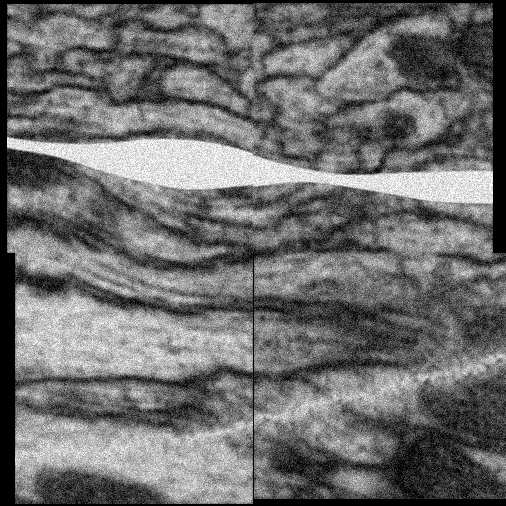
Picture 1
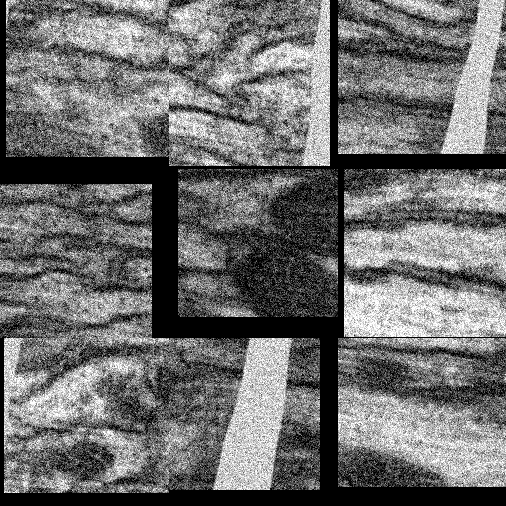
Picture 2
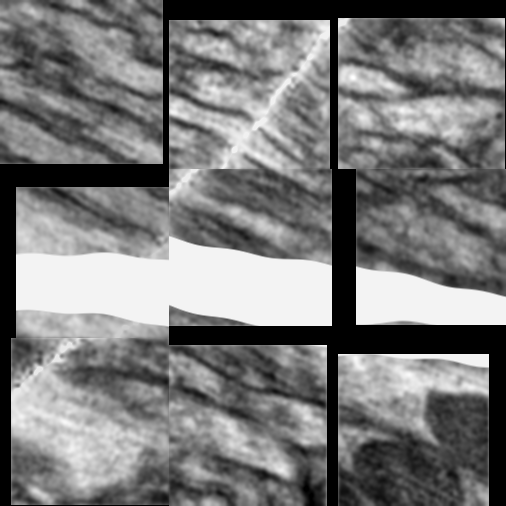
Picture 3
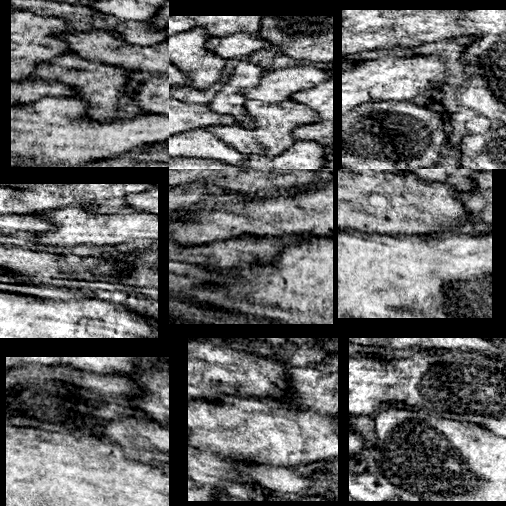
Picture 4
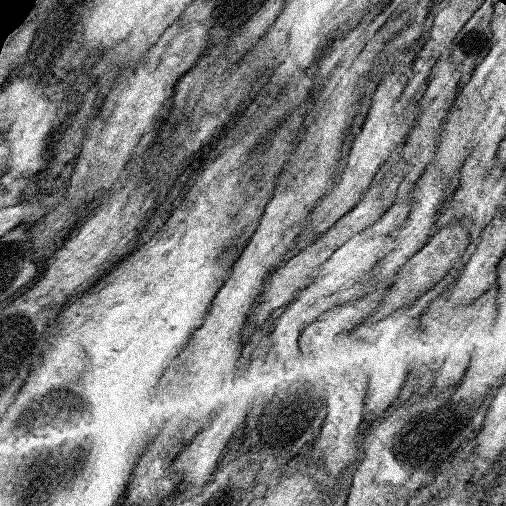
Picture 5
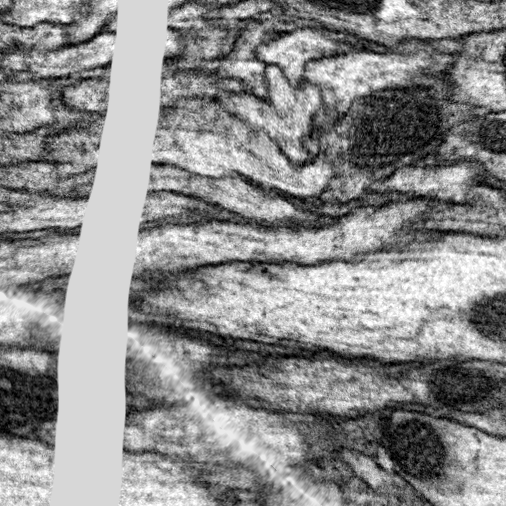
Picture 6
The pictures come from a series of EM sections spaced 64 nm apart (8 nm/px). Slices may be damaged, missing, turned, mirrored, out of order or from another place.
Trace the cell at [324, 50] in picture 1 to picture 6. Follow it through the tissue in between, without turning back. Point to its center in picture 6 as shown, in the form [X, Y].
[291, 52]

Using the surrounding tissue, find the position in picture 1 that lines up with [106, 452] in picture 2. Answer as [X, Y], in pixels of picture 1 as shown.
[407, 117]

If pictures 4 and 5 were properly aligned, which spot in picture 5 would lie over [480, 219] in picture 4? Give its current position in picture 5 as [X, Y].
[143, 465]

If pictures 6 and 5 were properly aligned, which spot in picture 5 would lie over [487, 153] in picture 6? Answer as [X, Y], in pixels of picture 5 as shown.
[209, 492]

